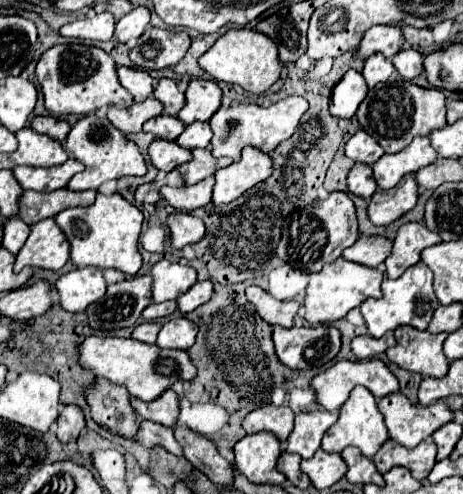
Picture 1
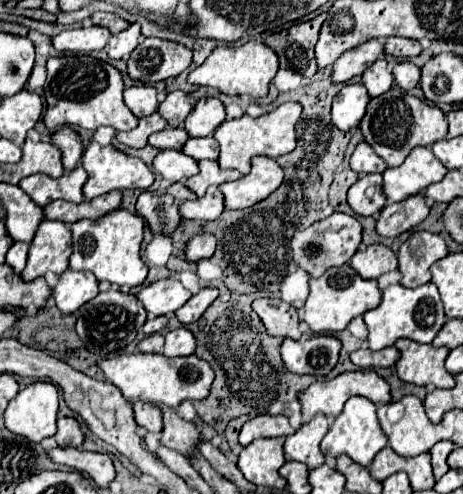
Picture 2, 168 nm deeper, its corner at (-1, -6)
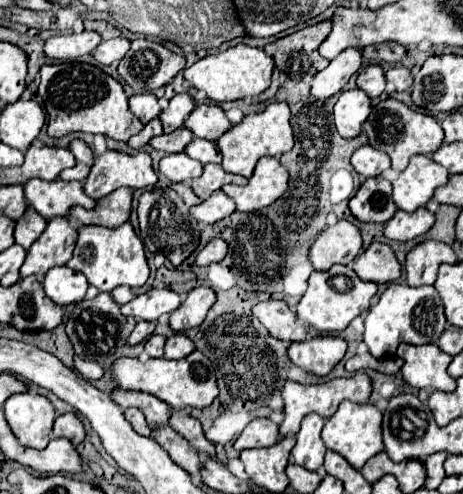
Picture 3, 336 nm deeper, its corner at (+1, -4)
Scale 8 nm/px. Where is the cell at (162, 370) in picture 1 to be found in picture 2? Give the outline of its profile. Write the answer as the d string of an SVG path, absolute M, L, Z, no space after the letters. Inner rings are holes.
M118 354L114 358L98 360L98 368L104 372L106 380L116 384L126 398L156 402L160 406L178 406L182 400L202 400L214 380L212 368L198 356L186 358L166 358L164 354Z

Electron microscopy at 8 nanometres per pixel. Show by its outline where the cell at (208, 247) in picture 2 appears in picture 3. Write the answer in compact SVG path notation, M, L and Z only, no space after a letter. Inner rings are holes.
M214 238L214 240L208 242L208 246L202 252L198 252L196 264L198 266L208 266L212 262L222 262L226 252L228 252L228 244L222 238Z

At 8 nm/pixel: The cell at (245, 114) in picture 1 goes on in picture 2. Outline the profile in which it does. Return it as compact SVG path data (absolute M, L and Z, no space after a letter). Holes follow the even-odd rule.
M286 102L276 110L272 110L270 114L262 114L260 118L250 118L248 114L244 114L242 118L236 118L236 120L224 120L222 128L216 128L216 132L212 134L220 146L218 164L222 168L236 168L242 174L248 174L252 156L262 154L262 156L278 158L286 152L292 152L296 144L294 126L300 114L302 114L302 106L298 102Z

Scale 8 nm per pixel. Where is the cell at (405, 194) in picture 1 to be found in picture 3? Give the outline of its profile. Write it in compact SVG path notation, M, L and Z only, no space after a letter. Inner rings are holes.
M398 210L398 214L384 226L384 236L390 240L408 242L426 234L432 224L434 214L428 210L416 210L416 214L404 214L404 210Z

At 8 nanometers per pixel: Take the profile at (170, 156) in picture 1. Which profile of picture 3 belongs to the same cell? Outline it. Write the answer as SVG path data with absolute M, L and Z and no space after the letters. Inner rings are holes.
M184 152L168 154L160 160L160 172L172 182L186 182L202 174L202 164L198 160L192 160Z

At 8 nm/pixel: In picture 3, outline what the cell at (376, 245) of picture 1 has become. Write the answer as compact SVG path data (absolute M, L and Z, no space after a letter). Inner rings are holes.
M370 244L368 250L364 250L356 262L354 272L364 282L376 282L376 284L388 284L400 278L402 266L396 260L394 252L386 244Z

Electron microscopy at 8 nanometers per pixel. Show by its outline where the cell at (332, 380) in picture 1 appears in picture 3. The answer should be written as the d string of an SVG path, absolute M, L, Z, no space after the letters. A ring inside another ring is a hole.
M356 372L352 378L338 378L338 380L330 380L326 384L310 384L310 386L304 386L304 384L298 384L298 382L286 382L284 388L282 388L284 422L280 426L280 436L296 434L300 430L300 422L302 422L302 418L306 414L316 412L322 418L330 418L338 410L340 402L350 400L350 402L356 402L356 404L364 404L364 402L368 402L370 392L372 392L370 378L366 374L362 374L362 372Z

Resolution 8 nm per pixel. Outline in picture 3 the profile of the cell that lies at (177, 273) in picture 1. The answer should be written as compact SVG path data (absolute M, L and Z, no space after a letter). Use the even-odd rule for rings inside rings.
M152 288L146 294L134 298L130 304L122 306L120 312L124 316L132 316L136 320L156 322L162 314L170 314L180 306L180 296L170 288Z

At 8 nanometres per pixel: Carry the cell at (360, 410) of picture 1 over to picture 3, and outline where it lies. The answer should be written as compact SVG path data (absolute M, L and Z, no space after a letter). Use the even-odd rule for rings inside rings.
M342 402L338 412L328 418L324 430L322 430L322 440L328 450L334 450L342 454L356 470L360 470L374 454L382 452L382 414L376 410L372 404L352 404L352 402Z

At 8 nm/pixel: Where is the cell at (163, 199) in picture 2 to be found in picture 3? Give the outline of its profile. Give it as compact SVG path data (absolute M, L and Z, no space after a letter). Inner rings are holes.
M170 184L168 188L154 188L140 196L138 202L138 220L140 220L140 238L152 254L164 254L174 268L178 268L200 242L200 228L196 218L190 214L190 208L202 200L192 192L190 184Z

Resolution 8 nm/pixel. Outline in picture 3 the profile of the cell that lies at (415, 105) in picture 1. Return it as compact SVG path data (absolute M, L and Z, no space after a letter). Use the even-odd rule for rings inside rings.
M388 98L388 100L380 102L378 106L374 106L374 110L364 126L364 132L376 150L382 150L392 158L392 168L398 172L402 172L408 166L412 156L432 154L442 146L440 124L432 116L420 114L394 98Z

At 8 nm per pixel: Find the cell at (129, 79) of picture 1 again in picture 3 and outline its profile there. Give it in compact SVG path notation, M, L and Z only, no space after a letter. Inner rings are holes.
M144 92L144 94L138 94L138 96L132 96L130 98L130 110L132 114L140 120L140 122L150 122L152 118L158 118L160 116L160 106L158 106L158 98L150 92Z

